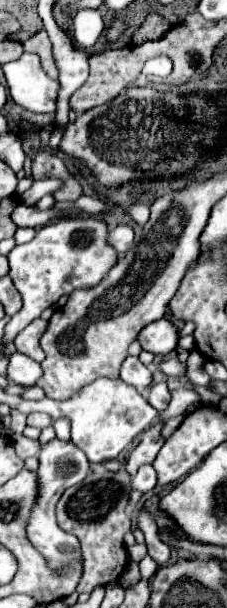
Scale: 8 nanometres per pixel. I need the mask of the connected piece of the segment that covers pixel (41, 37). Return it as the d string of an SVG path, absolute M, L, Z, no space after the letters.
M45 30L35 33L35 35L23 42L22 45L26 52L36 53L41 57L41 65L43 65L45 73L47 73L51 79L58 77L57 67L53 65L52 45Z

